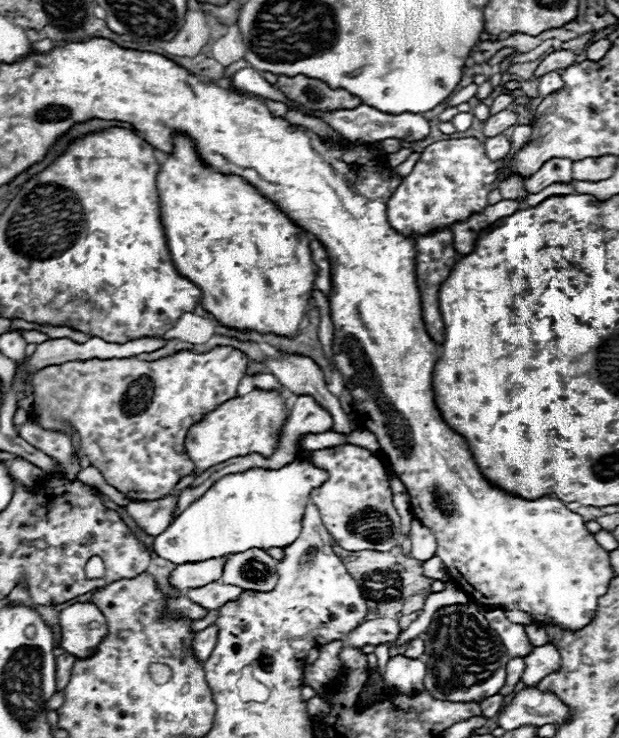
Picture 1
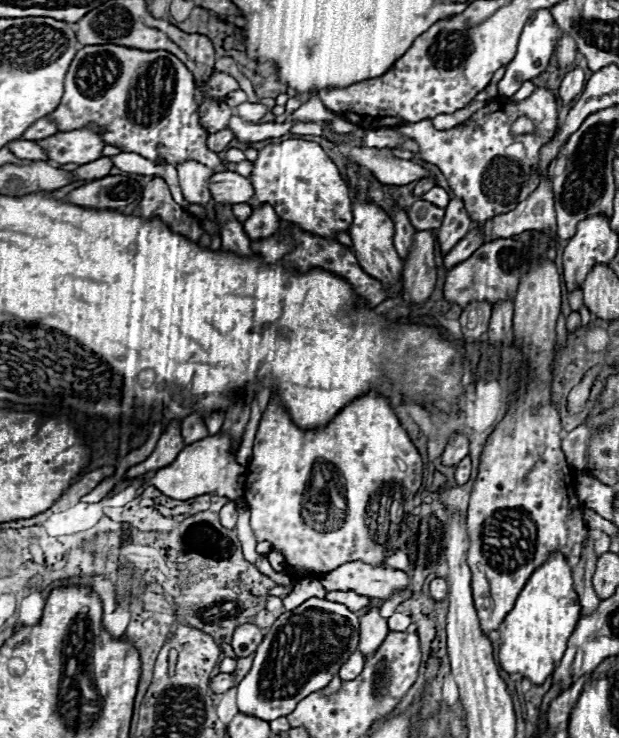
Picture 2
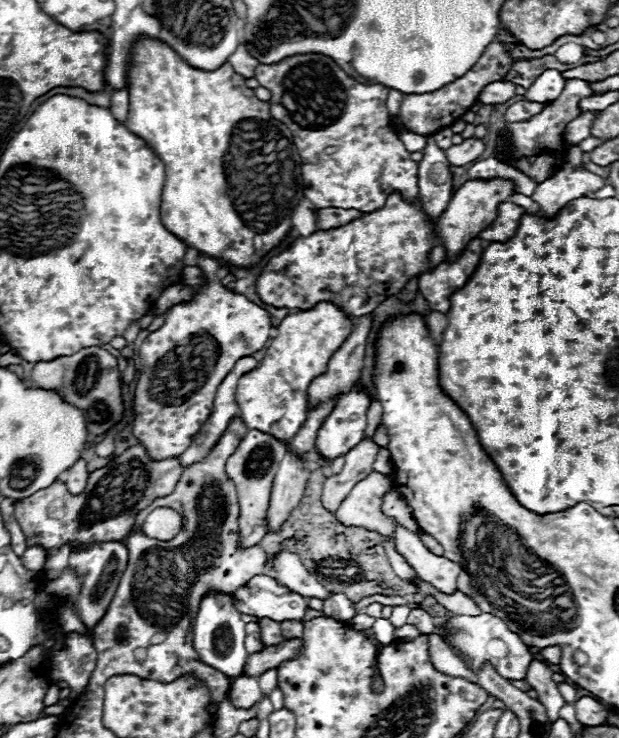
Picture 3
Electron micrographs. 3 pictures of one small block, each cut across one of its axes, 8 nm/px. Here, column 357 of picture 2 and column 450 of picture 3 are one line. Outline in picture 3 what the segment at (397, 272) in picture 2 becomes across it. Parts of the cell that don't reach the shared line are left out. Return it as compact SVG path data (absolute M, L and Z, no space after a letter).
M490 178L490 180L466 180L450 198L448 208L444 210L444 214L440 216L438 222L438 240L440 244L444 244L448 248L446 258L458 256L462 252L462 248L476 238L482 230L486 230L494 218L496 218L496 208L498 204L506 202L514 192L514 184L502 178Z

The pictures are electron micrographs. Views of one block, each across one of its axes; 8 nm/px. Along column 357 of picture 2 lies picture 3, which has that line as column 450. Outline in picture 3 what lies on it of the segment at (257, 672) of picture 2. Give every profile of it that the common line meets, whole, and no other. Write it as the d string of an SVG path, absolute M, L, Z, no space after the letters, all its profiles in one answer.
M478 614L478 616L448 616L442 632L446 644L454 654L462 658L468 670L476 672L484 662L492 662L492 668L506 680L524 680L526 668L532 662L530 648L520 640L516 632L512 632L498 616Z

